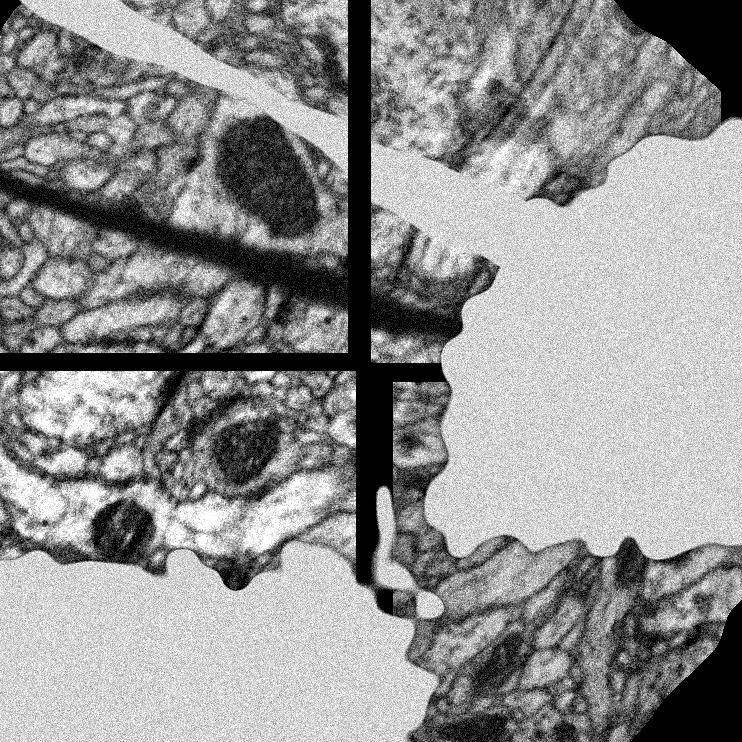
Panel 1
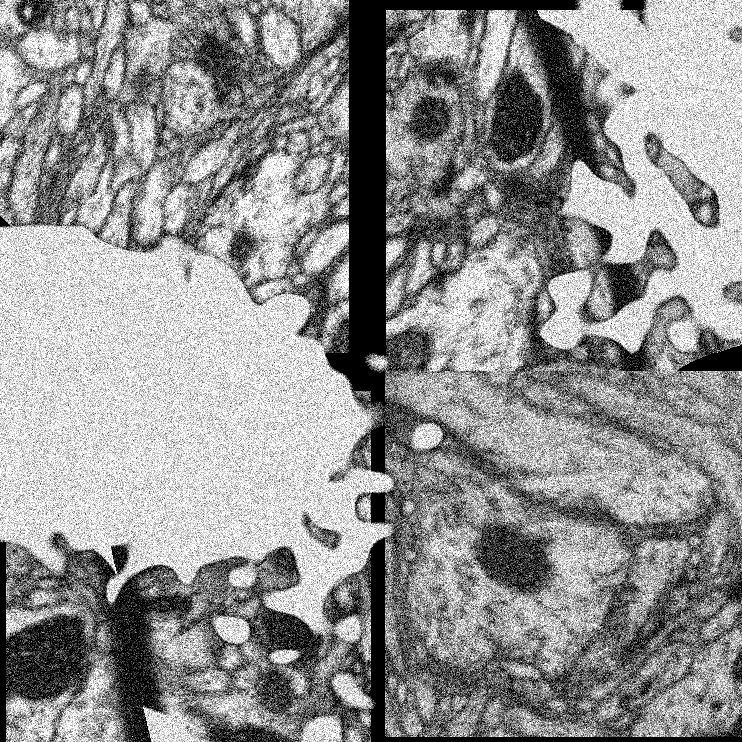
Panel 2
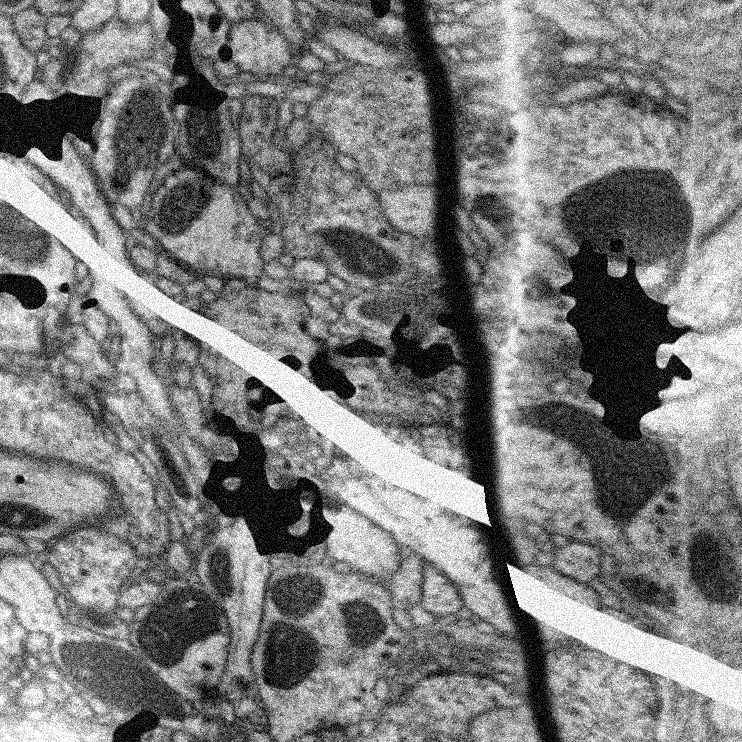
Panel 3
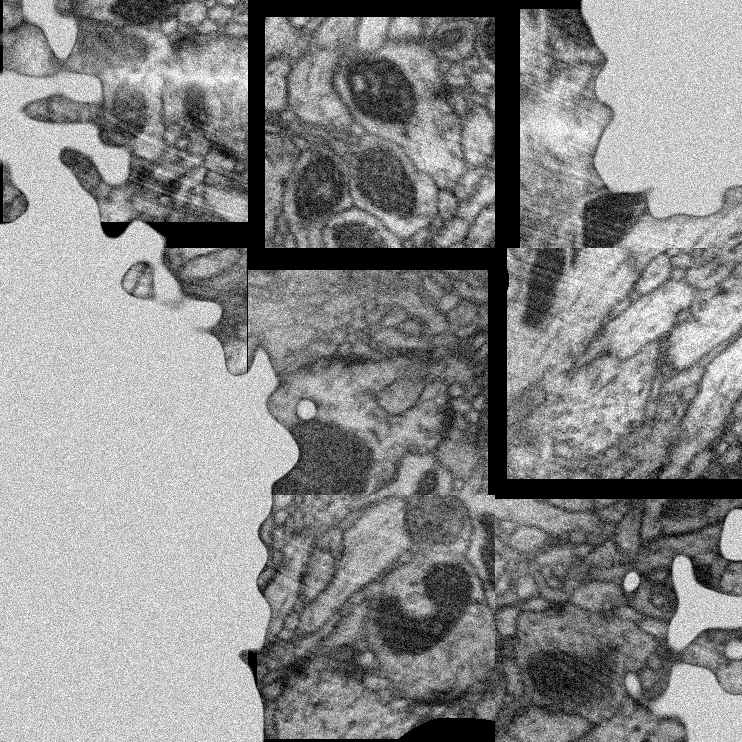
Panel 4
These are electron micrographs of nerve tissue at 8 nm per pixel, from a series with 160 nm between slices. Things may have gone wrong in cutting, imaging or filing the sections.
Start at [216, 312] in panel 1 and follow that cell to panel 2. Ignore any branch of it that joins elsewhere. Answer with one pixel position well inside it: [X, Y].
[280, 42]

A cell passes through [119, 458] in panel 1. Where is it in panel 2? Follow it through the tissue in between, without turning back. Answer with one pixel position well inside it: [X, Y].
[328, 250]

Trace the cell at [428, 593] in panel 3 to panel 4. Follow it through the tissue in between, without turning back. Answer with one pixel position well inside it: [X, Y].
[320, 571]

